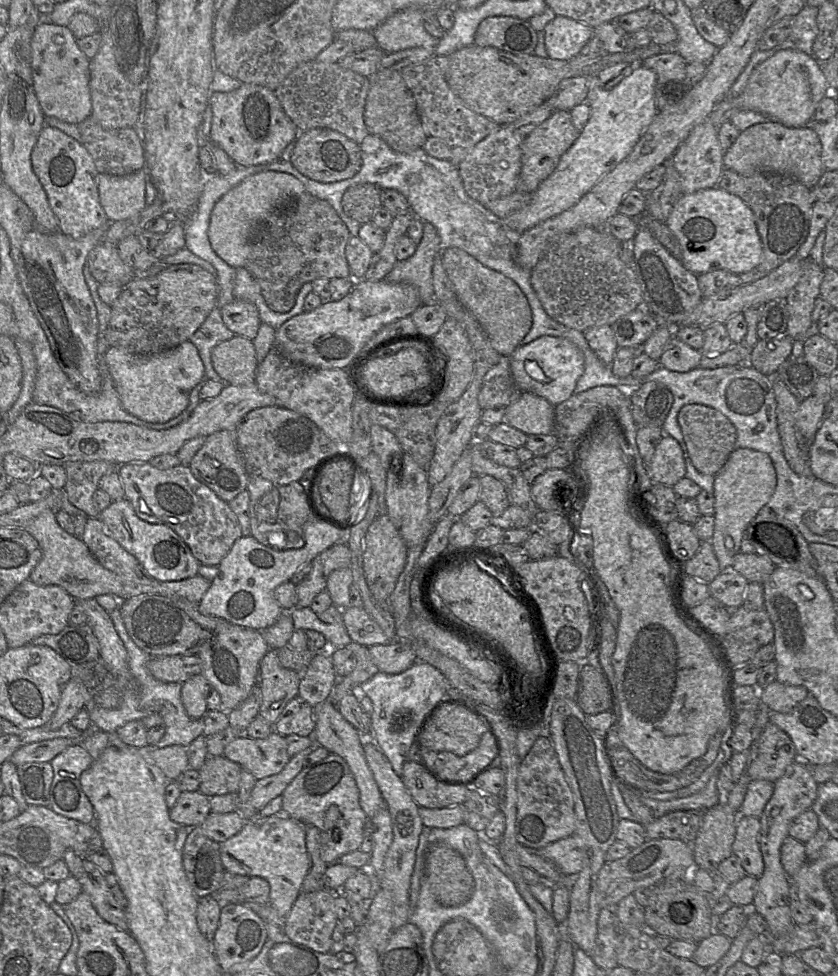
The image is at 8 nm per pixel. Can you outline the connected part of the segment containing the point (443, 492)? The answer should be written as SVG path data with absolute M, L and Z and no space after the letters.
M470 445L463 451L448 475L431 488L428 500L429 520L437 524L448 514L448 508L466 481L473 476Z

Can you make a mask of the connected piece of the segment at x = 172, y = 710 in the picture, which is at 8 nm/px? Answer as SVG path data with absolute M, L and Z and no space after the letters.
M115 608L110 610L108 614L127 651L129 670L137 687L122 688L121 685L117 683L117 679L114 679L110 674L106 674L104 678L97 680L95 672L93 671L93 664L81 664L80 666L74 667L73 670L76 677L81 679L92 692L114 685L119 688L122 695L120 705L114 709L101 708L90 702L86 709L89 712L92 724L94 724L98 730L114 732L127 722L142 720L153 713L157 713L163 719L165 733L155 746L159 748L175 744L188 746L196 737L203 734L203 716L199 719L192 719L188 716L181 700L182 683L163 682L157 680L150 674L147 669L147 663L152 656L139 648L130 638L122 621L119 609Z

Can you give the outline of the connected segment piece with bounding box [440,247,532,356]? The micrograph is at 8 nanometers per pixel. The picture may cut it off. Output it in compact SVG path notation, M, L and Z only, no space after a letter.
M460 248L442 249L440 257L456 298L478 320L491 346L502 356L512 355L532 326L531 308L520 287Z

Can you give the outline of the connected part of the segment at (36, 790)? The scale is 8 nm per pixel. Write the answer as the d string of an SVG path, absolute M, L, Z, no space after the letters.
M31 762L17 766L22 794L28 805L49 806L53 768L50 762Z

